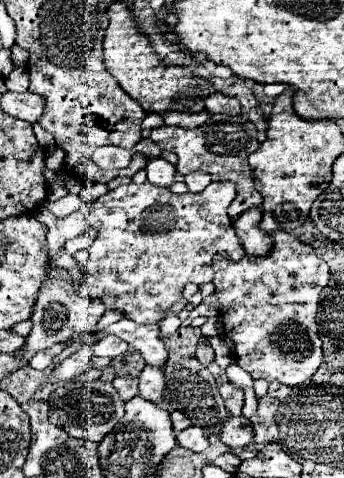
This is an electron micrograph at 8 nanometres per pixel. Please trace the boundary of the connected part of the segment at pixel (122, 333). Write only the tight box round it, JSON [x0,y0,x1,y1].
[68,320,166,366]

